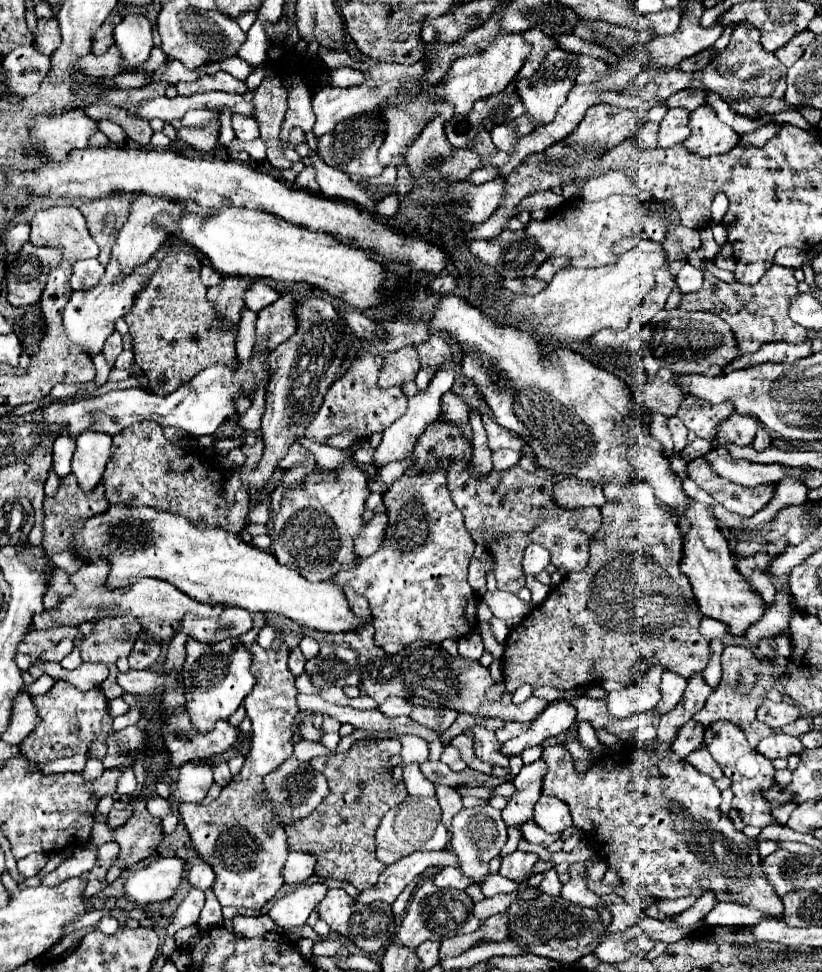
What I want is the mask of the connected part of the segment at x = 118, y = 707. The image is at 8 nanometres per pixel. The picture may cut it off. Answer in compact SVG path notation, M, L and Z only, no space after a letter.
M119 697L109 701L108 710L109 710L110 716L112 716L112 718L116 718L118 716L126 714L126 712L128 712L130 708L127 704L125 704L122 697Z

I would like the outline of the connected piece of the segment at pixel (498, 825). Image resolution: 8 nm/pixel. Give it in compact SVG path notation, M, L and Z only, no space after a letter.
M490 804L466 808L452 818L452 850L458 856L460 870L464 872L464 876L472 878L476 884L480 884L490 874L488 862L500 854L502 846L506 844L506 838L506 824L500 816L500 810L494 810Z

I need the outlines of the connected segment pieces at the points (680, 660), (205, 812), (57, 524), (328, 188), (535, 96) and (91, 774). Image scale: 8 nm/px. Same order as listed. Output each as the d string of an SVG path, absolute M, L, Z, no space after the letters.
M632 480L630 484L606 484L604 494L608 502L602 506L600 534L590 540L588 566L580 574L568 574L554 586L550 596L506 638L500 662L508 694L514 694L522 684L558 690L600 686L606 680L626 684L630 680L630 668L638 658L648 658L652 664L664 664L686 678L704 672L710 662L710 642L698 632L704 614L692 596L690 582L684 582L680 572L682 534L670 514L660 508L652 488L640 480Z
M254 642L252 646L248 646L248 652L252 654L252 674L256 676L256 684L254 690L244 698L244 708L248 718L252 720L252 748L250 748L250 756L244 760L242 772L238 776L234 776L228 786L222 788L220 796L210 802L208 806L202 804L180 804L178 812L186 824L186 830L192 838L194 850L198 852L198 856L208 862L216 874L216 882L214 882L214 894L218 898L218 902L222 906L244 906L250 910L260 910L276 892L278 888L284 884L282 880L282 868L286 862L286 834L280 832L280 836L276 838L268 838L268 828L266 828L266 820L272 818L272 808L266 804L260 804L254 796L256 792L262 790L262 778L266 774L270 774L272 770L276 770L290 754L292 754L292 724L296 714L300 712L300 708L296 708L296 696L298 690L294 686L294 674L288 668L288 654L290 650L286 648L286 644L280 644L276 650L268 648L264 650L258 642Z
M68 474L62 480L62 486L58 488L56 496L45 497L43 504L44 540L42 540L42 546L44 546L46 554L50 556L50 560L54 562L56 568L62 568L68 574L72 574L72 572L78 572L86 564L86 560L80 560L80 556L76 556L76 550L72 550L72 536L76 534L76 528L80 528L80 524L84 524L86 518L92 518L100 512L106 512L108 508L110 506L108 506L106 496L104 496L104 484L100 482L96 486L96 490L84 492L84 490L78 488L78 482L76 482L74 474Z
M310 150L308 154L314 170L316 170L316 182L320 186L320 192L328 198L342 198L346 202L354 202L360 208L366 208L368 212L374 212L374 202L344 174L342 170L336 170L322 162L322 158Z
M556 48L546 56L546 60L542 62L542 66L538 68L538 72L532 78L516 82L516 88L518 88L518 94L524 102L524 106L526 106L526 112L532 114L532 118L536 120L536 126L552 122L558 108L564 104L568 92L572 90L572 86L576 82L576 72L580 70L576 60L578 60L578 54Z
M88 758L86 768L82 770L82 776L84 776L84 780L94 780L94 778L102 776L102 772L104 772L102 758Z

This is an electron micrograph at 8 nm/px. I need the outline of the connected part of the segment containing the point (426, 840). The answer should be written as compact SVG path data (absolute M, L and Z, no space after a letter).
M434 796L432 798L408 798L402 804L390 808L386 816L382 818L376 830L376 856L384 864L394 864L396 860L412 854L414 850L440 850L436 846L444 848L448 844L450 834L442 832L442 836L434 836L434 834L440 834L434 830L446 830L446 826L442 824L442 810L440 810L438 800Z

